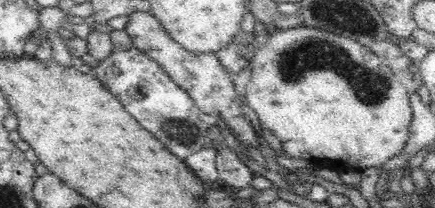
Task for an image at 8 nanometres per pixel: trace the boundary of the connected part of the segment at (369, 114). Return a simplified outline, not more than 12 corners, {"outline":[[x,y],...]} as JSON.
{"outline":[[274,30],[247,106],[290,157],[382,166],[408,89],[365,45]]}

